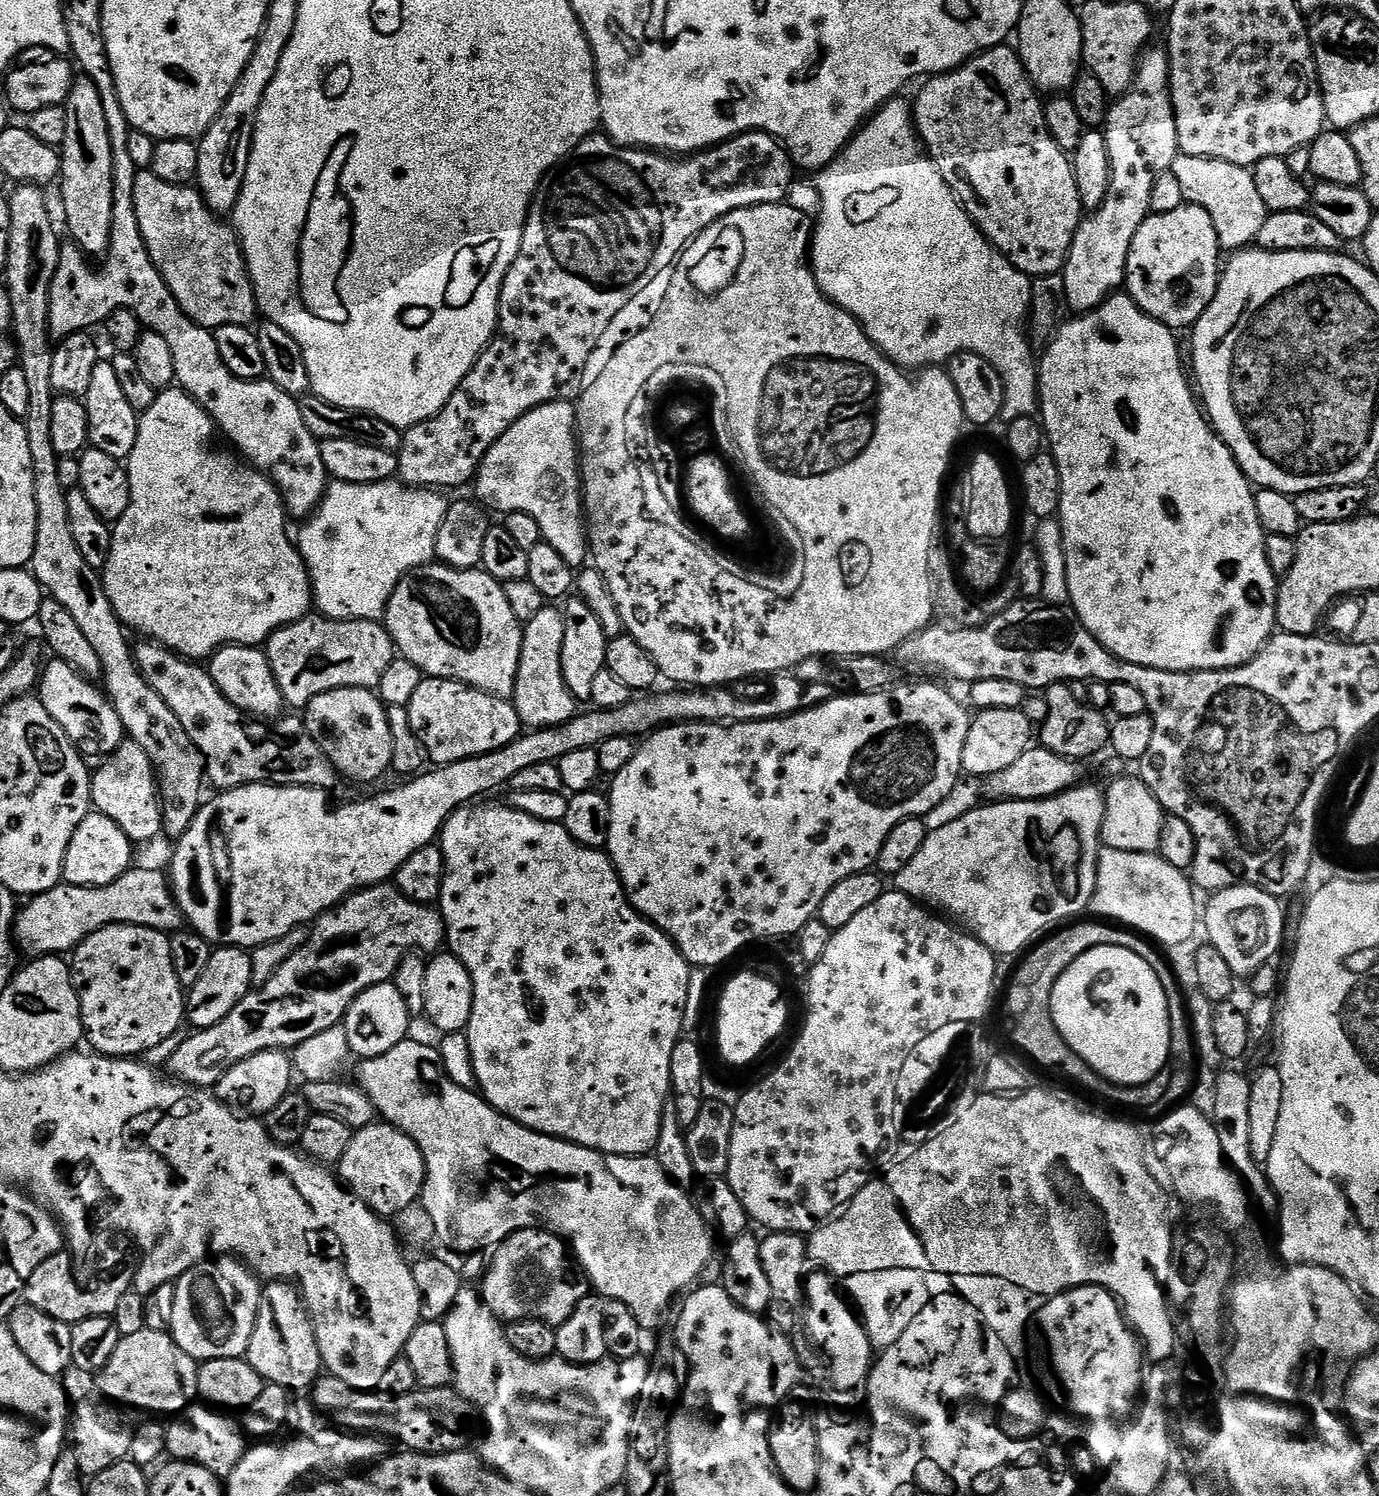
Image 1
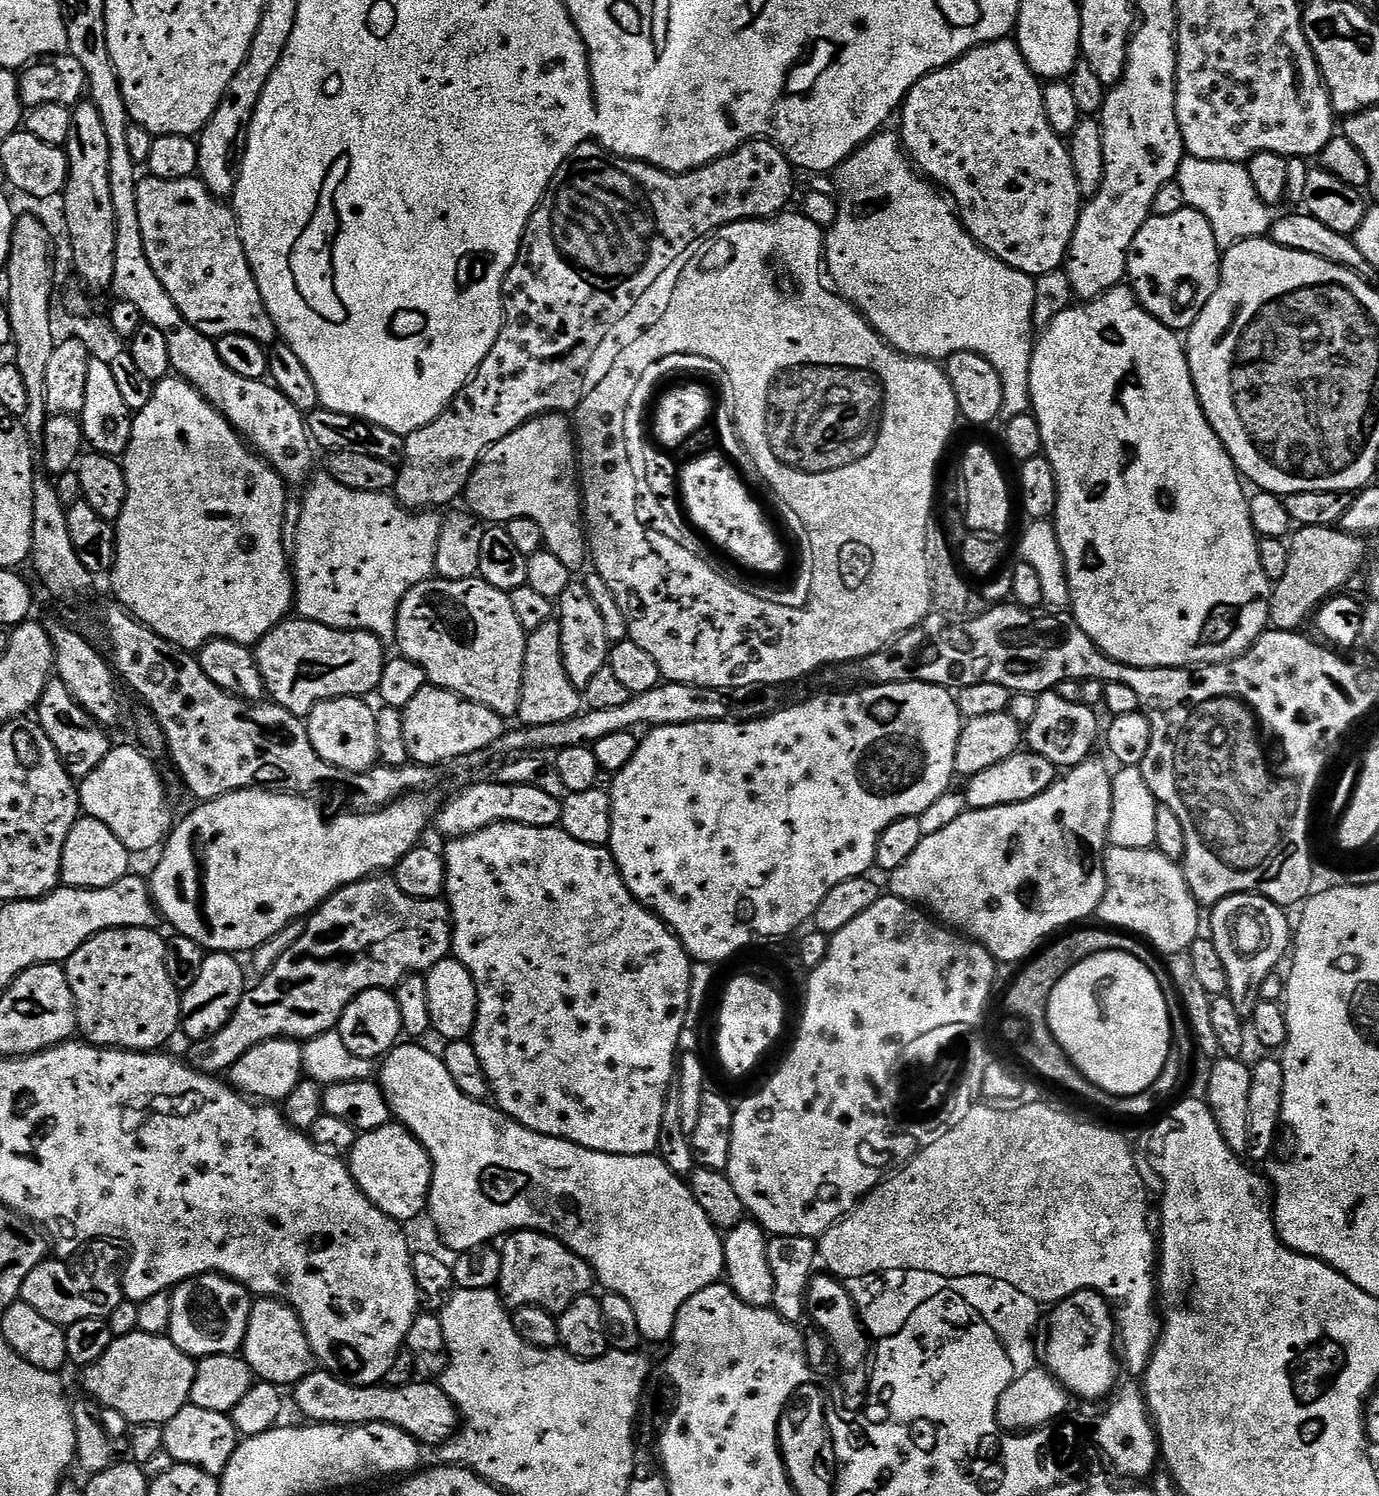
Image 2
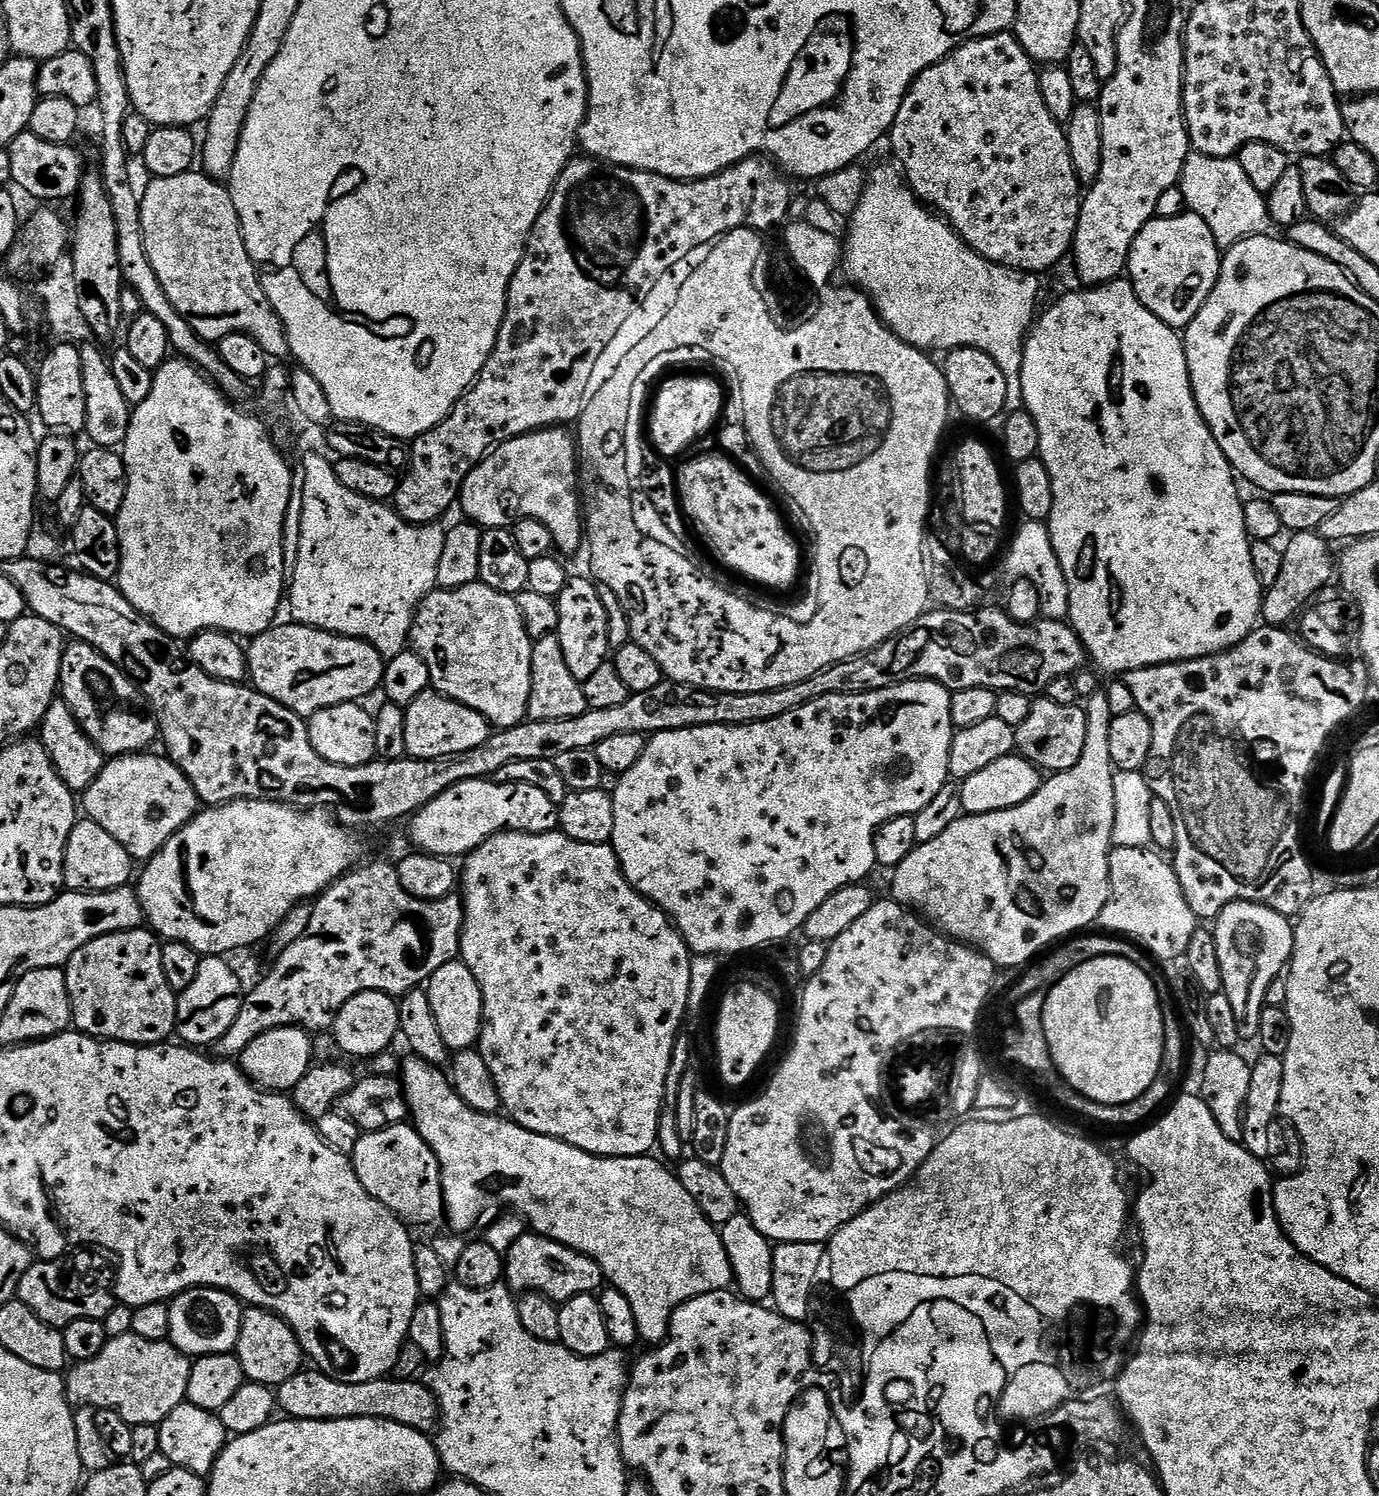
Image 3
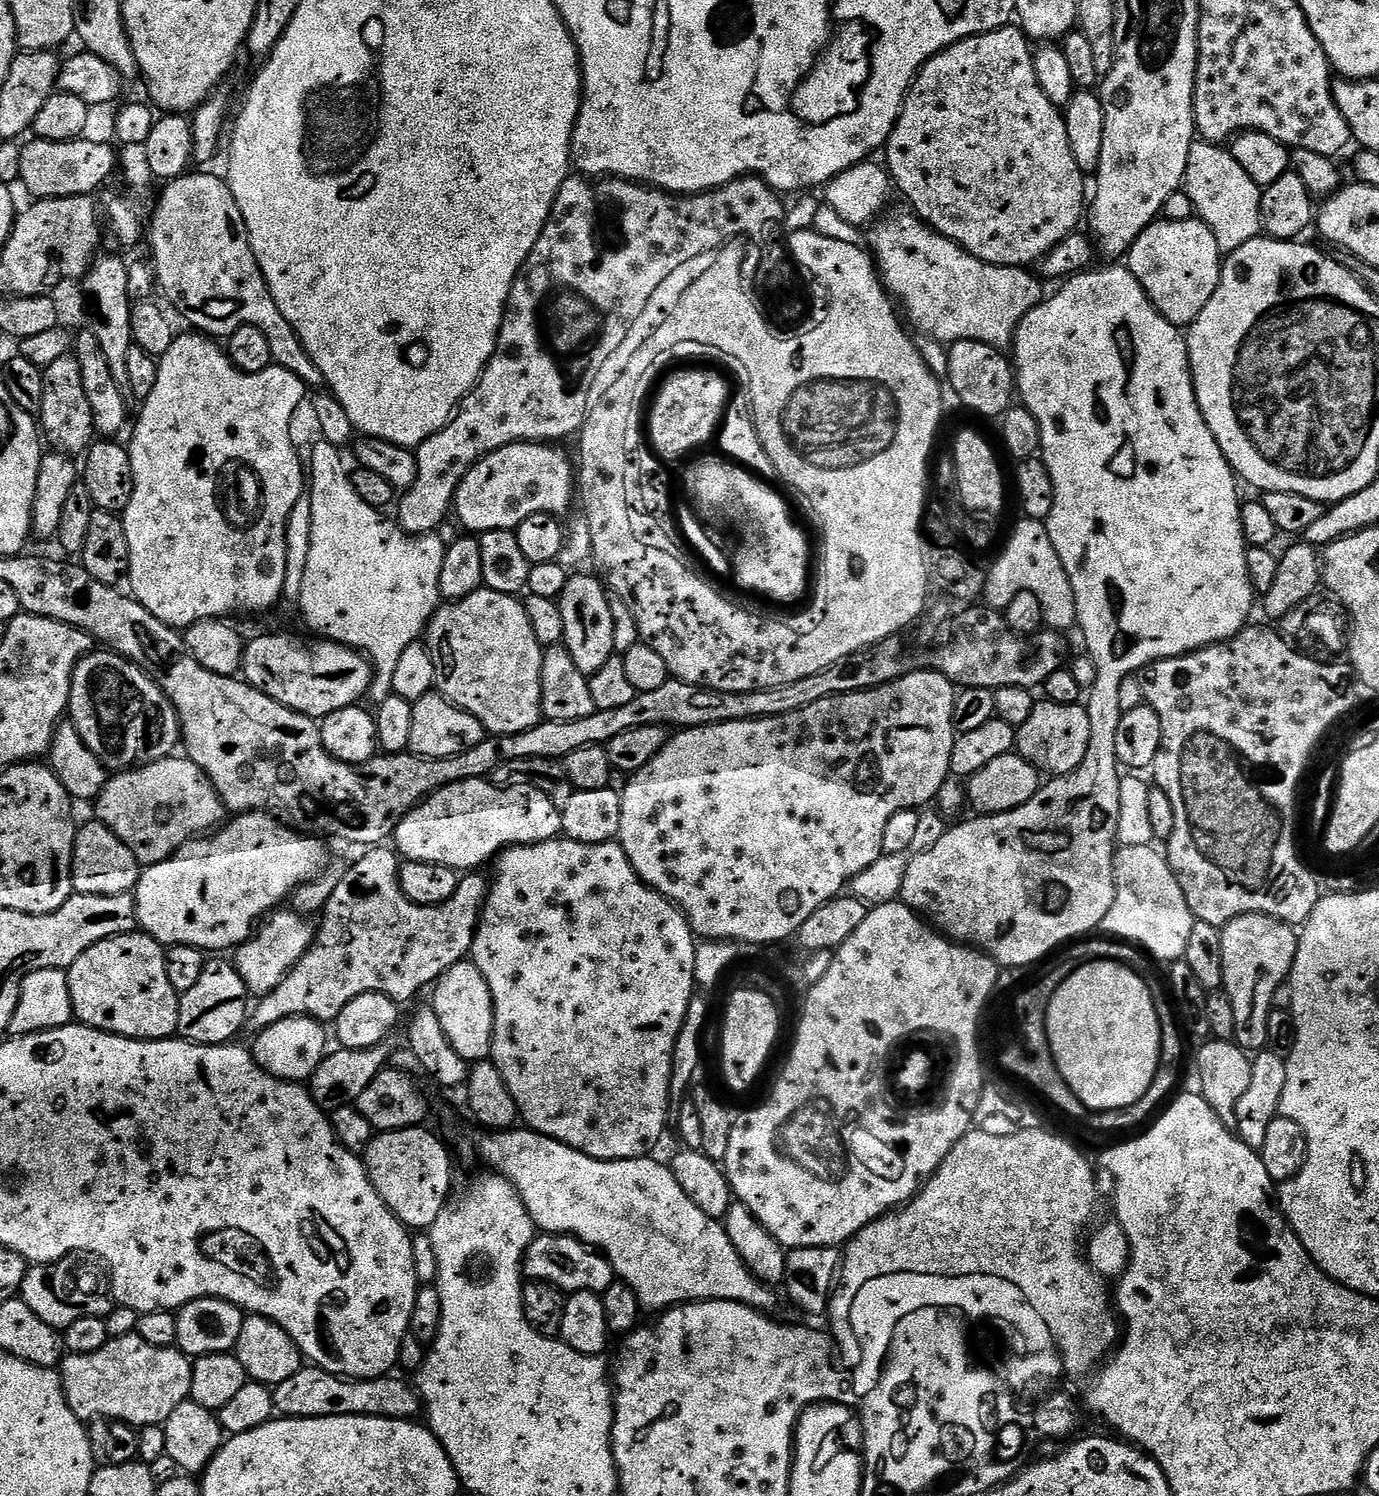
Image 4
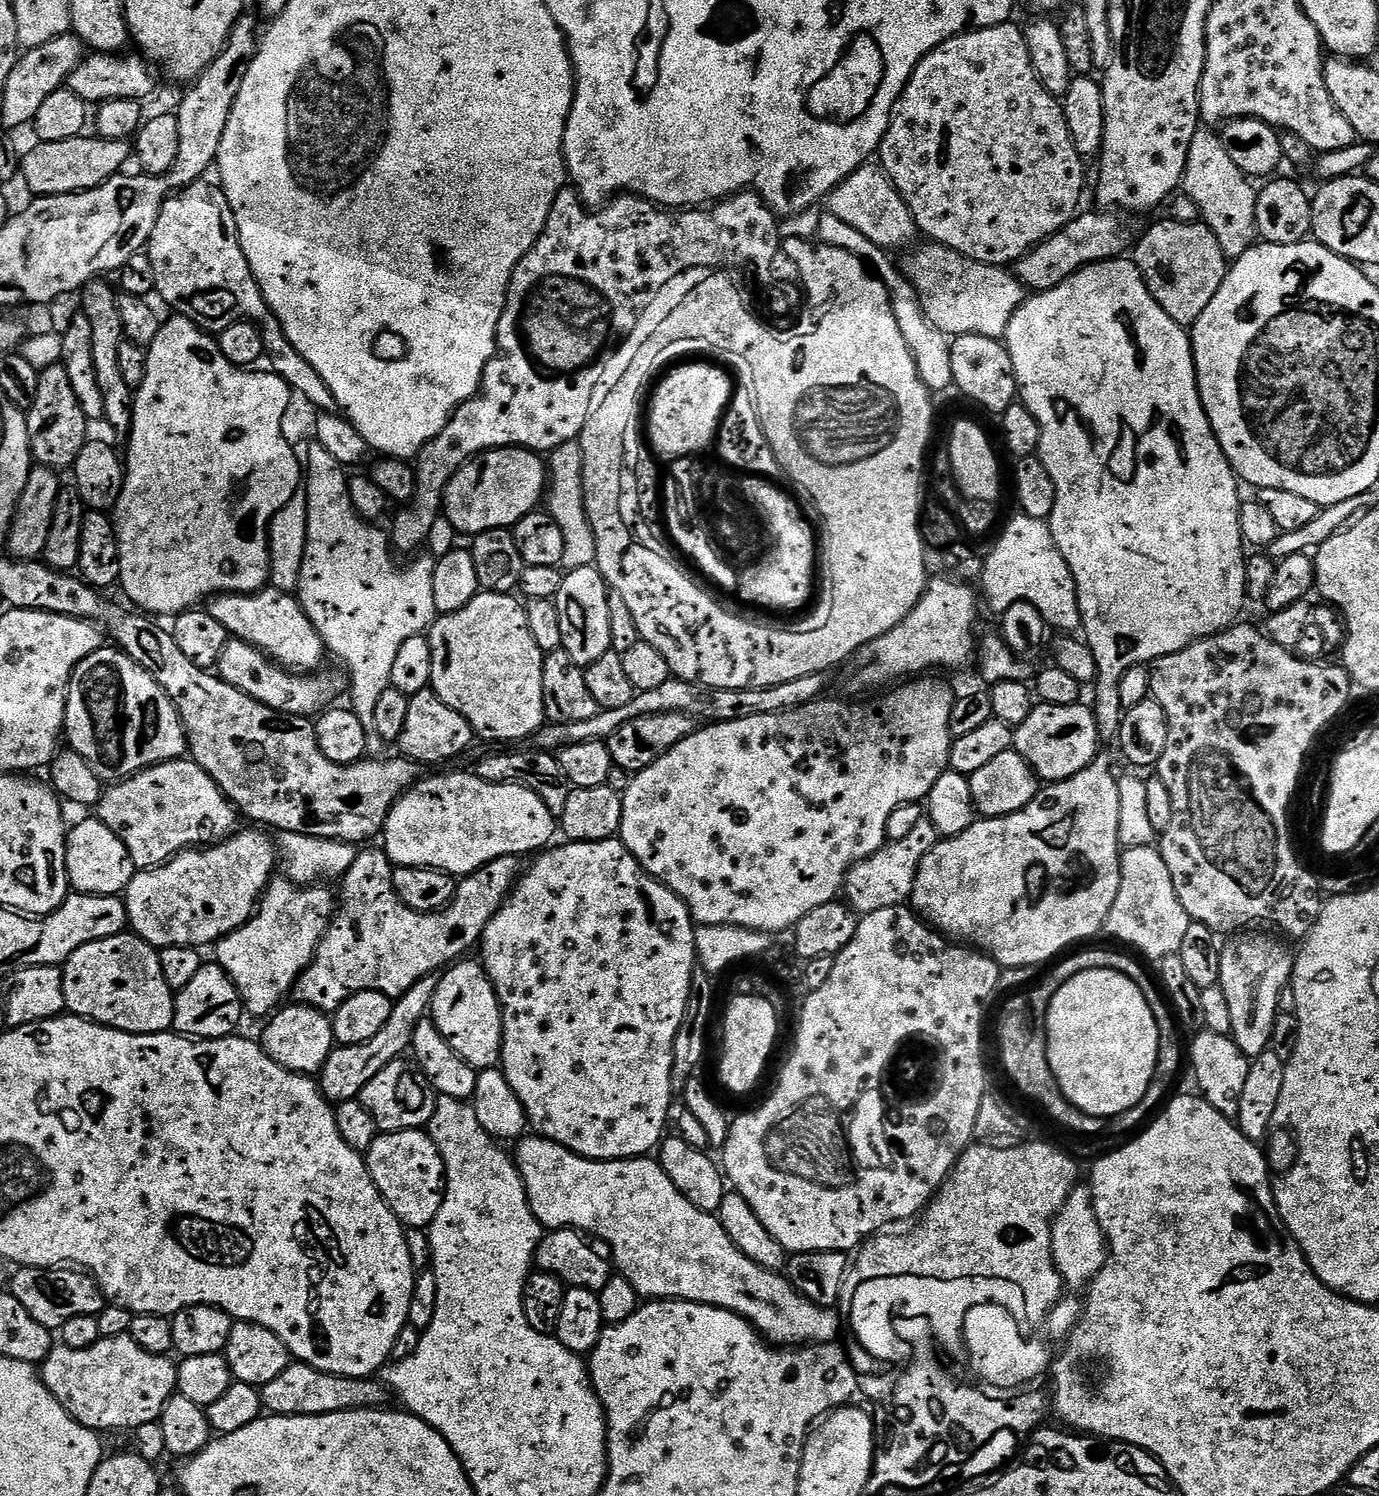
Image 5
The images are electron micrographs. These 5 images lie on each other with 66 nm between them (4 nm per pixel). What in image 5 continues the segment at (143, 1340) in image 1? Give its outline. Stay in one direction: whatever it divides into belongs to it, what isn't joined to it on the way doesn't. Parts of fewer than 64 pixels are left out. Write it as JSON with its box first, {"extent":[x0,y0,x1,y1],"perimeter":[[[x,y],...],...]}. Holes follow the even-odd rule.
{"extent":[42,1335,177,1430],"perimeter":[[[131,1335],[115,1336],[109,1340],[101,1338],[86,1350],[74,1350],[63,1346],[53,1347],[42,1365],[45,1386],[62,1402],[62,1406],[82,1426],[93,1430],[100,1428],[128,1428],[134,1430],[146,1422],[157,1422],[169,1398],[177,1391],[177,1361],[168,1356],[150,1354],[132,1340]]]}

